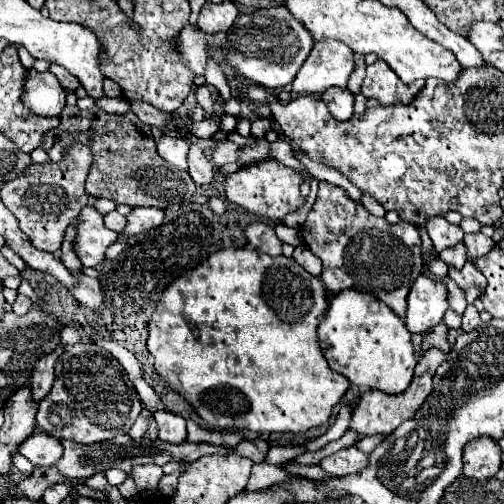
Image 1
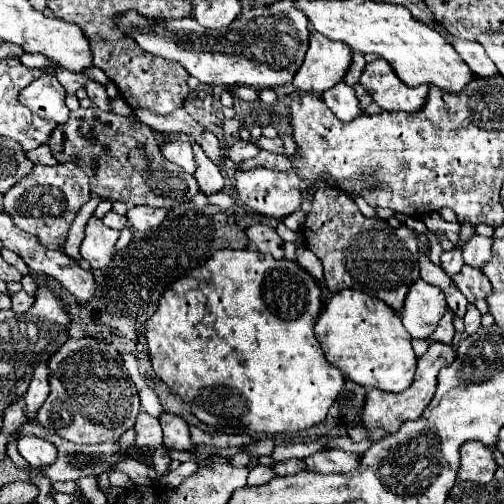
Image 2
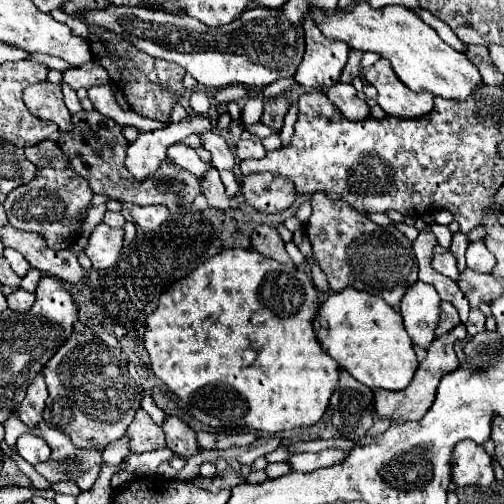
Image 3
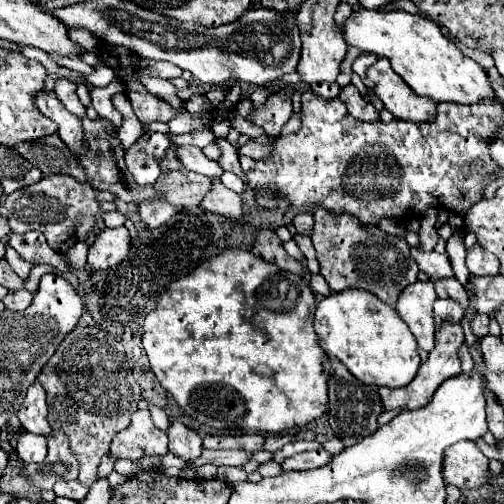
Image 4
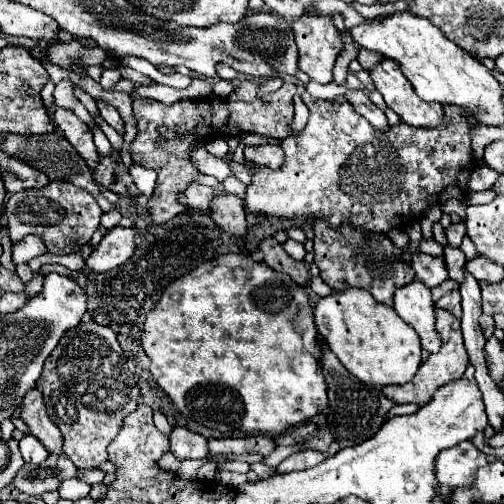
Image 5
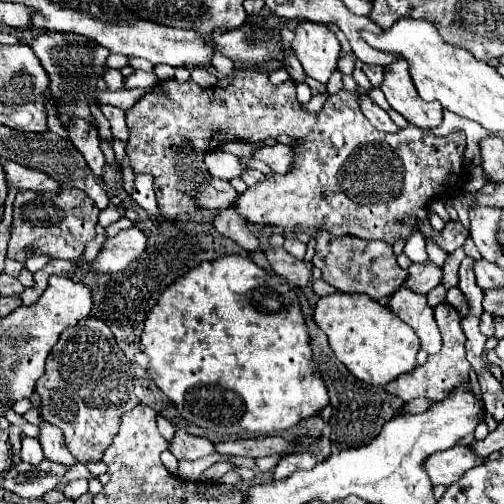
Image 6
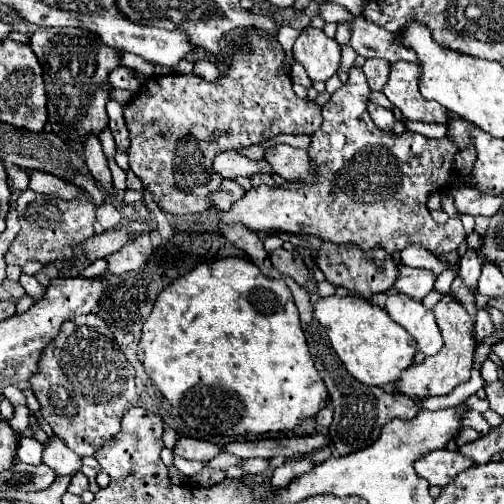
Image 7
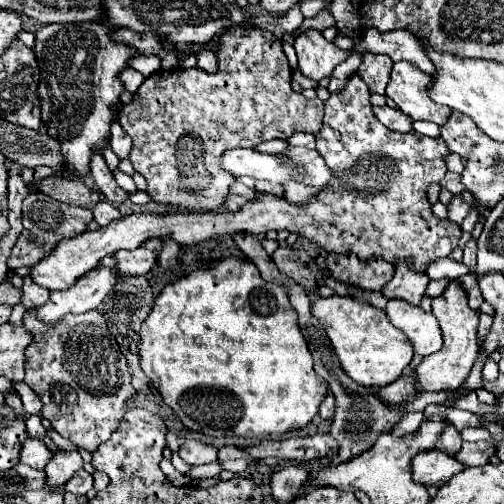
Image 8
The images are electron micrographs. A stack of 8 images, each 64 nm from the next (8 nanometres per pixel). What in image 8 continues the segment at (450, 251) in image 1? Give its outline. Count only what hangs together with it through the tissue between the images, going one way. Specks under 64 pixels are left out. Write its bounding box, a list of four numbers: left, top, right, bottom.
[382,264,428,306]

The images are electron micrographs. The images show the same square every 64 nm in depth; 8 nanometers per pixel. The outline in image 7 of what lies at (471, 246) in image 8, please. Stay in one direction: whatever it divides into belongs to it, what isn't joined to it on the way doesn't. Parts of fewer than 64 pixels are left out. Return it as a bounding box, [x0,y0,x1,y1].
[460,248,482,292]

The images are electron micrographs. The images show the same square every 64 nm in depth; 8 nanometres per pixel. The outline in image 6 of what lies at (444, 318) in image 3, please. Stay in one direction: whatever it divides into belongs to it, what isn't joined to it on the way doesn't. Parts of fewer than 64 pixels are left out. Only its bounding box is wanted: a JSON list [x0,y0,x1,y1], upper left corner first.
[446,286,468,316]

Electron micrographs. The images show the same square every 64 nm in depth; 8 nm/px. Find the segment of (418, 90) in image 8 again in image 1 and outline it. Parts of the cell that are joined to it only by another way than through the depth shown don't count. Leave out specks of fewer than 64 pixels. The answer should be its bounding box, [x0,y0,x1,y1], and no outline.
[362,58,424,106]

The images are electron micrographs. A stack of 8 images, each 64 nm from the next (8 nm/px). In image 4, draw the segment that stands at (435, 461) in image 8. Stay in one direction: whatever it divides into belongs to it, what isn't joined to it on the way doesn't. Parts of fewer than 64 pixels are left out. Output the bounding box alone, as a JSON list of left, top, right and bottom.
[442,442,490,490]

